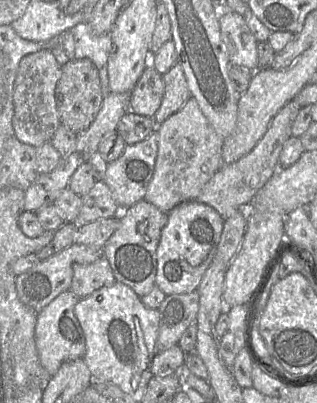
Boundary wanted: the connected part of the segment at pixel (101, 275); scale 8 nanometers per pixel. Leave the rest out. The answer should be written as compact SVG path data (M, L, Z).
M103 255L93 263L74 265L70 290L83 298L115 281L109 261Z

